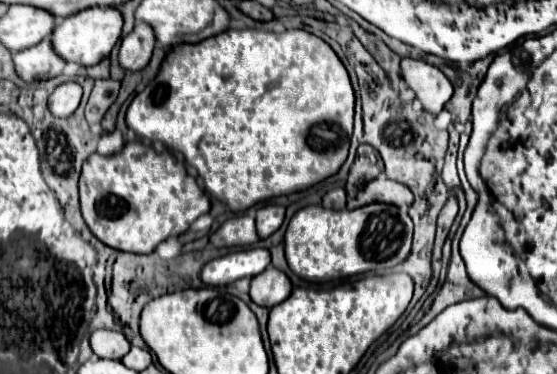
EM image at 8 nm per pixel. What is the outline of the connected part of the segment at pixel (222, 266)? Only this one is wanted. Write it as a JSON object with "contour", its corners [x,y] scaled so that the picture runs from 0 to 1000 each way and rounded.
{"contour":[[[445,666],[409,676],[391,687],[363,719],[363,751],[370,762],[413,762],[434,741],[460,741],[485,709],[485,671],[481,666]]]}

